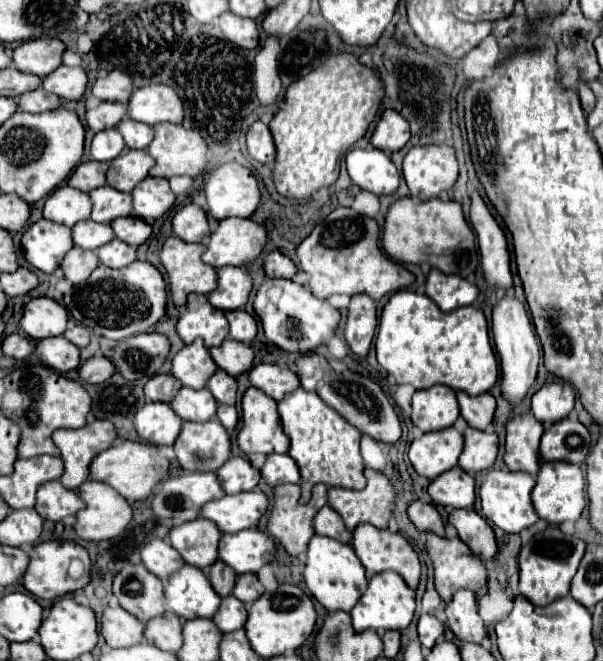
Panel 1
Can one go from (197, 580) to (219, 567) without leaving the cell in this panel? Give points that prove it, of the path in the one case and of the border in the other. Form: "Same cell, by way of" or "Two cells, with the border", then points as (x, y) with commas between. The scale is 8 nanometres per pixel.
Two cells, with the border (207, 571), (211, 585), (215, 588), (216, 594), (219, 594), (222, 598)

